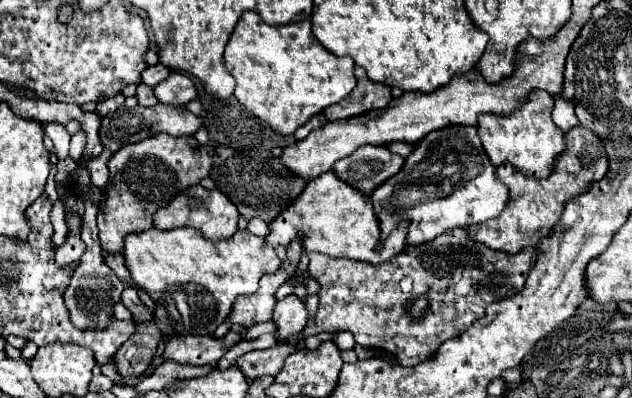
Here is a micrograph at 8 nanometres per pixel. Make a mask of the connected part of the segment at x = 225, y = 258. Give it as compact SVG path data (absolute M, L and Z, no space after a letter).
M180 227L176 231L156 231L150 229L146 233L132 233L124 239L124 257L126 267L132 275L132 281L144 289L156 303L154 317L158 325L170 333L194 333L194 335L212 335L216 327L228 317L234 301L240 295L252 295L258 291L258 281L262 275L278 271L280 259L274 249L262 245L262 237L252 235L248 229L238 229L230 239L212 243L206 241L196 229Z

